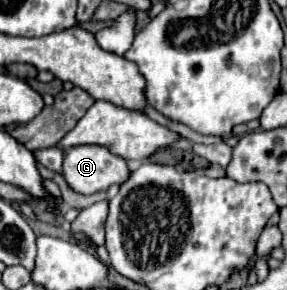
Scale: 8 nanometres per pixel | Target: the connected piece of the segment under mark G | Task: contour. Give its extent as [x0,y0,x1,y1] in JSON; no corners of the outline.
[64,145,130,195]

